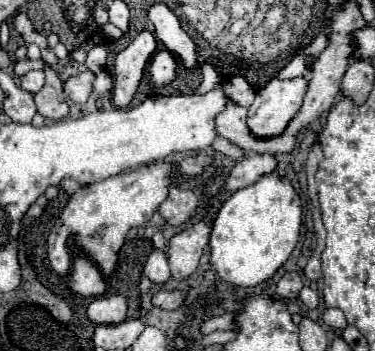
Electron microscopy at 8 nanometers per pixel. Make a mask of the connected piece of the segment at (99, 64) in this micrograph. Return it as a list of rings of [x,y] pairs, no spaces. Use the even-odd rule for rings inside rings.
[[[94,46],[88,50],[88,58],[86,58],[86,68],[92,70],[94,74],[98,74],[100,70],[104,70],[106,66],[106,48],[104,46]]]

